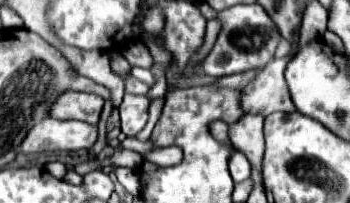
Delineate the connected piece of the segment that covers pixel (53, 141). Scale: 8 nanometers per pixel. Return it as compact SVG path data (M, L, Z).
M47 118L45 122L33 126L27 134L21 152L59 152L59 150L91 150L97 142L97 126L77 120L55 120Z

